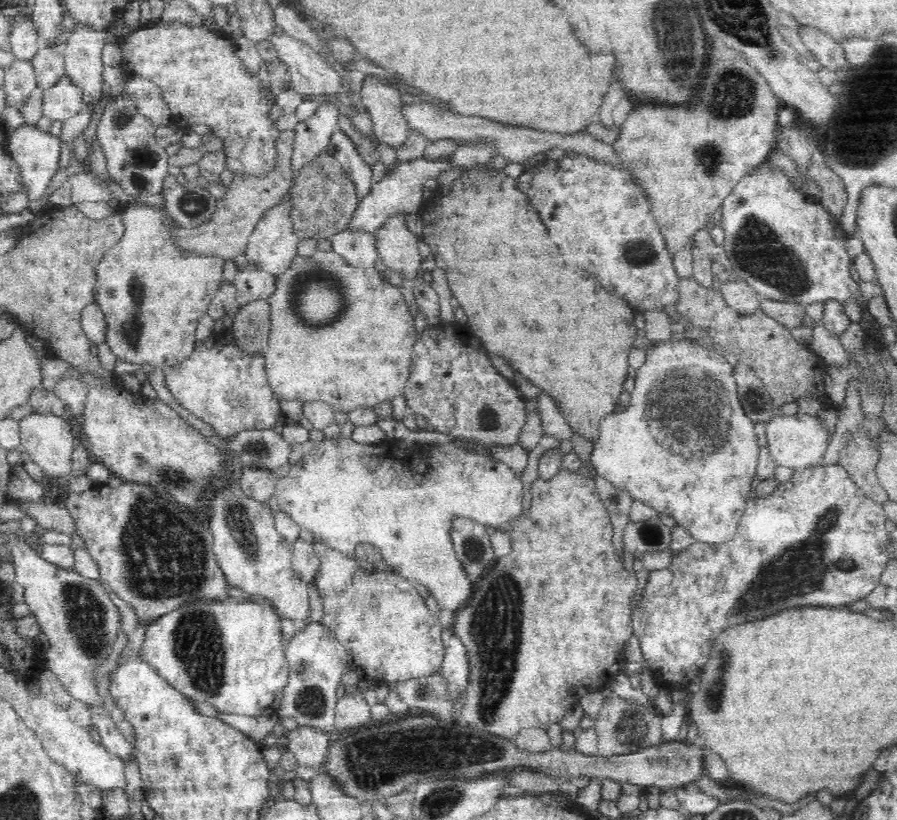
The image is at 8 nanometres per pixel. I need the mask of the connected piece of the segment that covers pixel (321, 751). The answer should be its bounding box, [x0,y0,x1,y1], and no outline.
[286,725,331,770]

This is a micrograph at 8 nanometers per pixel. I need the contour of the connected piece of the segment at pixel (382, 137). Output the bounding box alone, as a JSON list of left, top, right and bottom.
[360,74,414,149]

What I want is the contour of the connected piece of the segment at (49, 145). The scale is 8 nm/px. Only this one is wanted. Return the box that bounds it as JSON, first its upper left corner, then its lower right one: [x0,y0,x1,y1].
[6,126,60,214]

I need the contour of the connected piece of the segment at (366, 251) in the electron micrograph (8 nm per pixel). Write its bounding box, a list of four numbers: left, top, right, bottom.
[331,232,377,268]

